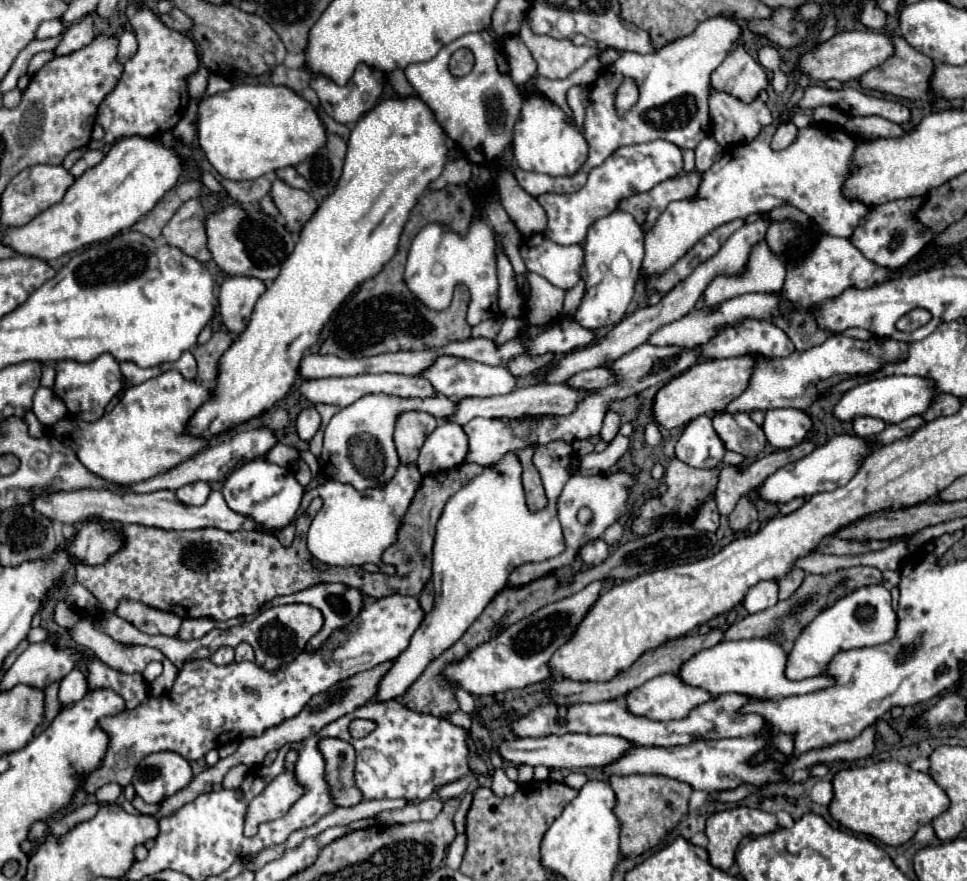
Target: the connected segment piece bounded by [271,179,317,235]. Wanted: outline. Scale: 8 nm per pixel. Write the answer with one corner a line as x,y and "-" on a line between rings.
281,179
273,181
271,197
273,197
277,209
281,211
281,215
285,217
287,229
295,235
303,229
303,225
309,221
309,217
317,209
317,201
307,191
289,187

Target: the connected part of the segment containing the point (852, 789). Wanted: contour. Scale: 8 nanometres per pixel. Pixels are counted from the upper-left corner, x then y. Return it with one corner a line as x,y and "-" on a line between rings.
879,761
871,767
843,769
833,779
835,797
829,805
831,817
847,829
869,835
885,845
907,843
921,825
931,823
949,809
947,793
931,779
899,761

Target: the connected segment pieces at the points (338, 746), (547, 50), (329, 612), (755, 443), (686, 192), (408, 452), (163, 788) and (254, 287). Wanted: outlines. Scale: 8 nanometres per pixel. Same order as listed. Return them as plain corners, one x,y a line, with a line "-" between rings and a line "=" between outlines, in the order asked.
321,739
321,753
327,761
327,781
339,807
353,807
361,801
361,793
353,787
355,749
341,739
=
525,19
521,23
521,41
529,47
537,61
537,73
549,79
567,79
589,57
597,55
597,49
587,45
573,45
569,39
553,39
549,35
535,35
=
319,583
315,587
307,587
283,597
283,603
307,603
323,613
325,625
321,629
321,635
315,635
307,647
309,651
313,651
321,647
331,631
349,625
359,615
363,607
363,595
361,591
345,587
341,583
=
715,413
713,415
713,427
723,441
725,449
741,453
747,459
757,457
765,449
765,435
759,425
751,421
745,413
=
697,171
683,173
679,177
655,185
647,193
637,193
623,199
623,203
619,203
617,209
631,213
635,221
643,227
643,231
649,231
669,203
679,199
693,199
699,191
699,183
701,183
701,173
=
419,411
403,413
397,419
395,445
403,465
413,465
417,461
419,447
423,447
427,435
431,435
431,431
435,431
437,425
439,425
439,419
=
161,751
147,755
139,763
133,775
133,787
145,803
161,803
183,789
191,777
191,767
181,755
=
227,277
219,291
219,311
225,327
237,337
247,327
257,299
263,295
265,283
255,277

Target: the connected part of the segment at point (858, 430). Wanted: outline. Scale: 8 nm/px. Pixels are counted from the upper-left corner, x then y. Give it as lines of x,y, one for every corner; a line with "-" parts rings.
857,417
853,421
853,431
861,439
869,439
869,437
881,433
883,429
885,429
885,423
881,419
875,419
875,417

